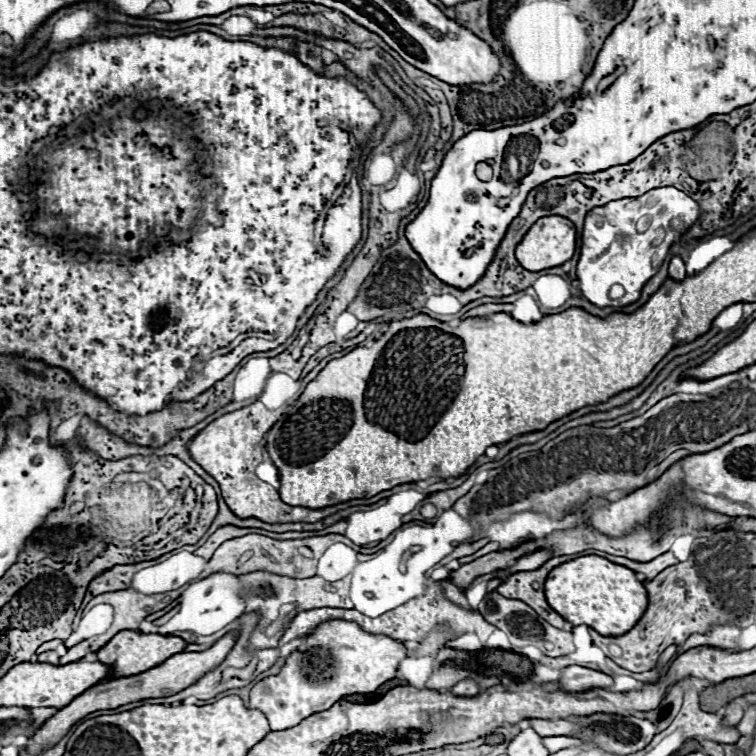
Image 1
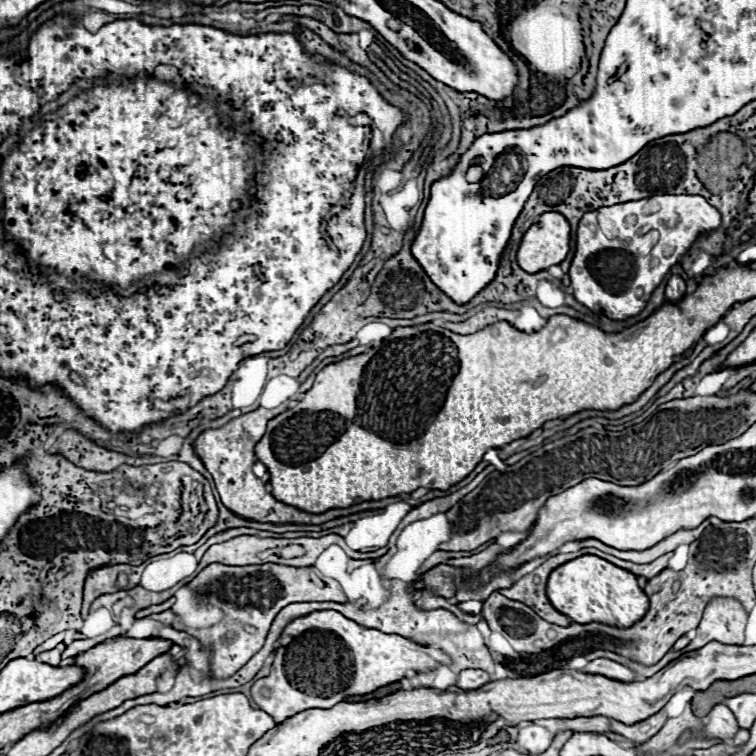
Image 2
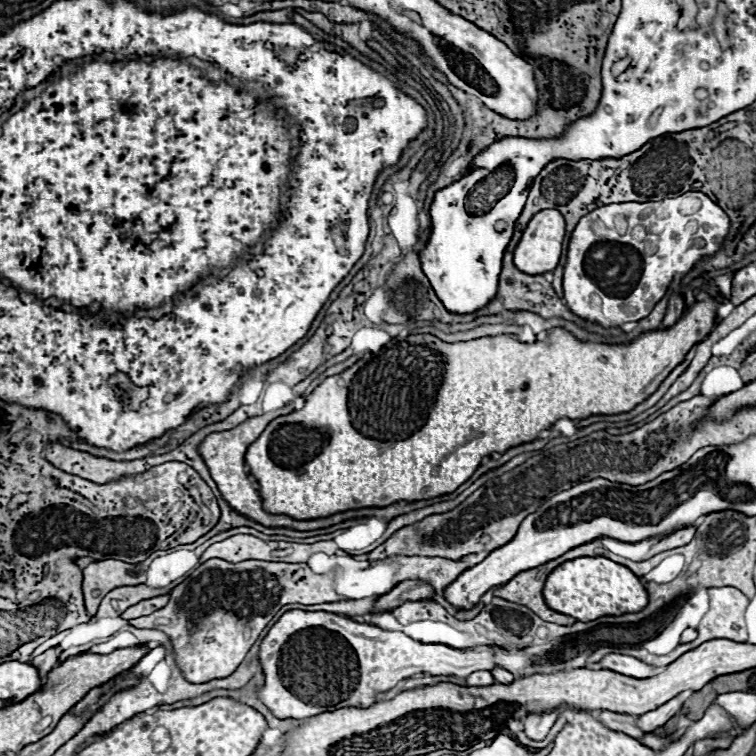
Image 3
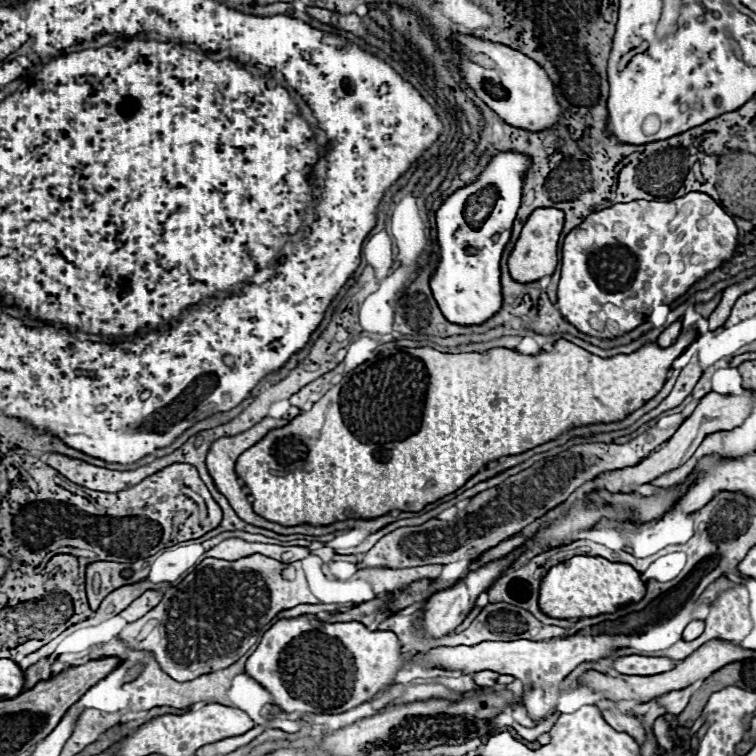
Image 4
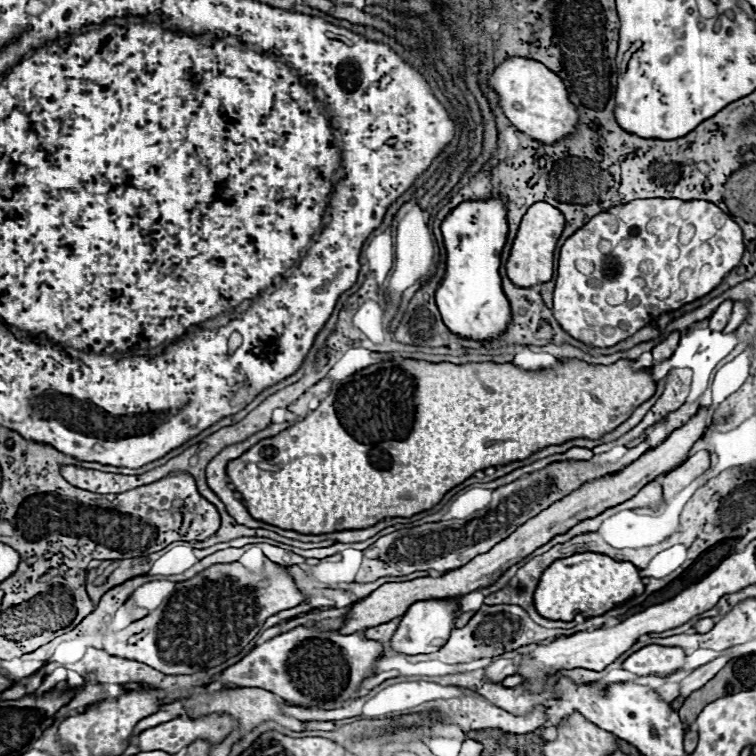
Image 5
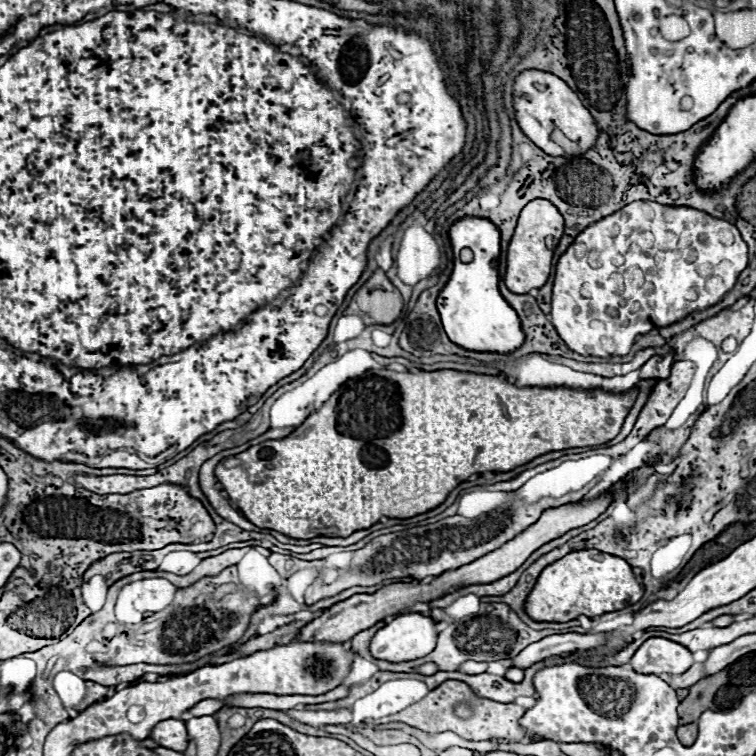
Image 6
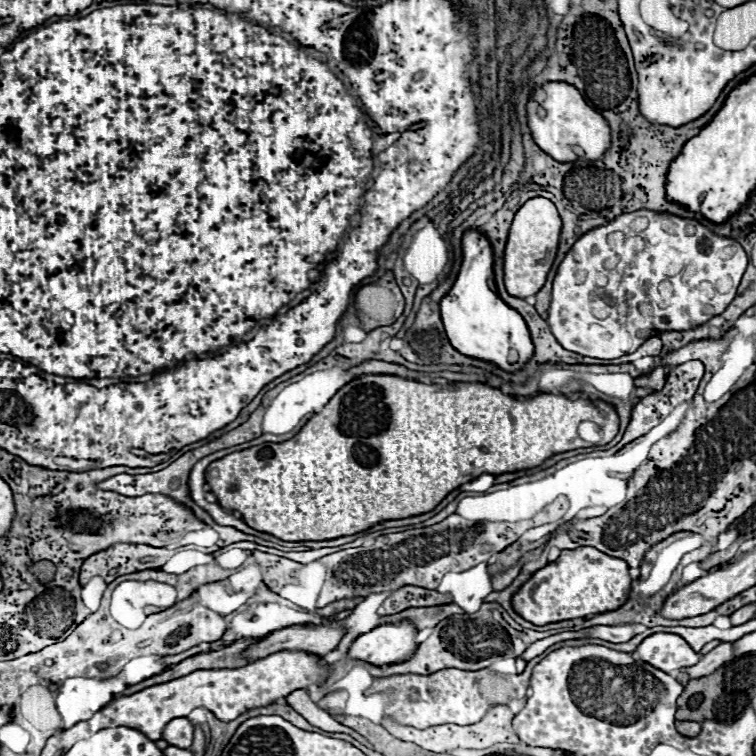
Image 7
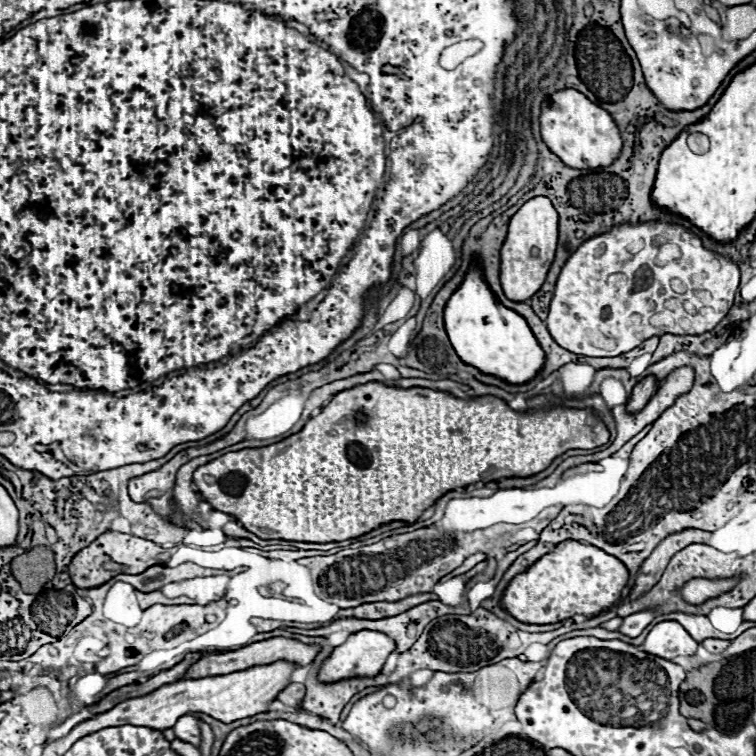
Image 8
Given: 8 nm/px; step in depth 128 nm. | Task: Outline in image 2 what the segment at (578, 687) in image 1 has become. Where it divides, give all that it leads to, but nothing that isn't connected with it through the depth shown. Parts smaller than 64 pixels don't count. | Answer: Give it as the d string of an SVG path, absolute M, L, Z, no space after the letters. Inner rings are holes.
M604 658L588 662L588 666L582 668L582 672L610 676L610 680L634 680L634 672L630 668L626 668L624 664L612 662L612 660L604 660Z

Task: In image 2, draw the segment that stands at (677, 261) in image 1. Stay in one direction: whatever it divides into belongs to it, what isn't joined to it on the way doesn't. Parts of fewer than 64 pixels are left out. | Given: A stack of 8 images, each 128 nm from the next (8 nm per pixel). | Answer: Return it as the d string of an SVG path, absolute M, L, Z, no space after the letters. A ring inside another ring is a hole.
M672 274L672 276L668 278L668 284L666 284L666 298L668 298L670 302L678 302L684 294L686 294L686 282L682 280L682 276Z

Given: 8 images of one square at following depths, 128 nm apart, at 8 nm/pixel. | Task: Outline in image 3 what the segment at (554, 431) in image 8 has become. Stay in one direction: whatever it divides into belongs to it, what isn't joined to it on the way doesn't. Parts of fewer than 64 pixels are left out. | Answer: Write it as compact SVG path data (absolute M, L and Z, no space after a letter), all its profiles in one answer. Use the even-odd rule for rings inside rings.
M706 298L696 302L684 310L674 326L642 332L630 344L584 342L564 328L552 328L548 340L536 340L534 344L518 342L508 334L468 342L442 342L434 334L392 338L380 352L358 360L336 376L324 378L306 398L302 410L274 418L262 436L250 444L246 466L260 484L264 510L296 520L326 518L356 508L384 508L398 500L414 502L450 494L476 472L484 456L536 440L558 418L574 420L592 414L622 414L644 402L684 362L690 348L710 334L718 302L722 300Z

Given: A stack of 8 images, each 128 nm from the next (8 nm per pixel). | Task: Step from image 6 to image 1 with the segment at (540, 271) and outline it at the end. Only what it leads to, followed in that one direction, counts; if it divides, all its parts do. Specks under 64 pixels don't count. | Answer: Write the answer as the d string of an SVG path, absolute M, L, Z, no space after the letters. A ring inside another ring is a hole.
M544 216L526 232L516 246L516 258L522 268L540 272L562 266L574 256L576 228L564 216Z

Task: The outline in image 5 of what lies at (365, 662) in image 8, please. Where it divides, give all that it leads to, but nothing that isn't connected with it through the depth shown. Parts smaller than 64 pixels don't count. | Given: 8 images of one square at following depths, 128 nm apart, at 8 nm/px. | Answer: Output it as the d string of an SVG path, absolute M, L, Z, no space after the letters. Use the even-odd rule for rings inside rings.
M460 596L456 598L432 598L432 600L422 600L416 602L408 608L408 612L402 616L402 622L392 636L392 648L404 654L430 654L442 648L442 644L448 640L450 632L454 630L454 620L456 620L456 610Z

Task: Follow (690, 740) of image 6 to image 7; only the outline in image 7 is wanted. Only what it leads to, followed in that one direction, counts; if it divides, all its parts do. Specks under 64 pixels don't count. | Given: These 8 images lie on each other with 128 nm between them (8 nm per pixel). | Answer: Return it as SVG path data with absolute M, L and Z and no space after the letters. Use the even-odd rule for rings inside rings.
M676 722L676 730L686 738L694 738L700 732L700 724L698 722Z

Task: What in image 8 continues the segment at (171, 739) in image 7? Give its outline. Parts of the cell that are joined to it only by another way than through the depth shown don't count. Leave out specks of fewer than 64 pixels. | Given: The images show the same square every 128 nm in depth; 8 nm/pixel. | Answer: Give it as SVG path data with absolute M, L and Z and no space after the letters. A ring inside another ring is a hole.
M190 714L186 716L180 716L178 722L174 724L174 734L178 740L186 740L194 746L200 744L200 726L198 726L198 720Z

